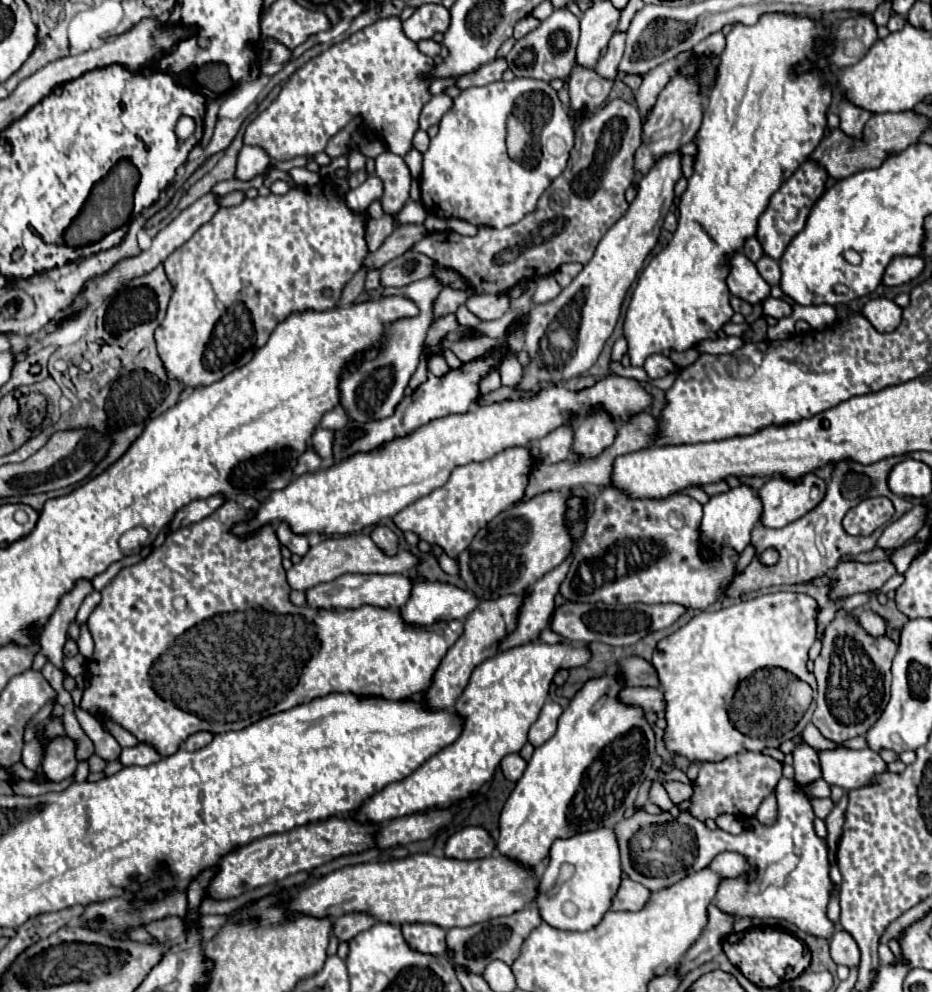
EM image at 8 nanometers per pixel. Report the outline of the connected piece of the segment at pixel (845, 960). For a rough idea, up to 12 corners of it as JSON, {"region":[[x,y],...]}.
{"region":[[839,930],[831,940],[831,958],[847,968],[859,966],[859,946]]}

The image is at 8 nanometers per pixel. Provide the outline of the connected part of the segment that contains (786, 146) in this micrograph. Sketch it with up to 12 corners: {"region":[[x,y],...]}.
{"region":[[819,20],[735,24],[631,366],[715,340],[729,260],[825,134]]}

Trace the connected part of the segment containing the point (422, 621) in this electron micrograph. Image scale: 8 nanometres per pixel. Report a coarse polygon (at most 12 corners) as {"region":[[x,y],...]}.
{"region":[[417,582],[399,614],[407,624],[465,620],[477,598],[443,582]]}

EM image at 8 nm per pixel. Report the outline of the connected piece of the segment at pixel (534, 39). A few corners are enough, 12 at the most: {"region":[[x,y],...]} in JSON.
{"region":[[553,12],[515,42],[519,78],[567,80],[579,18]]}

